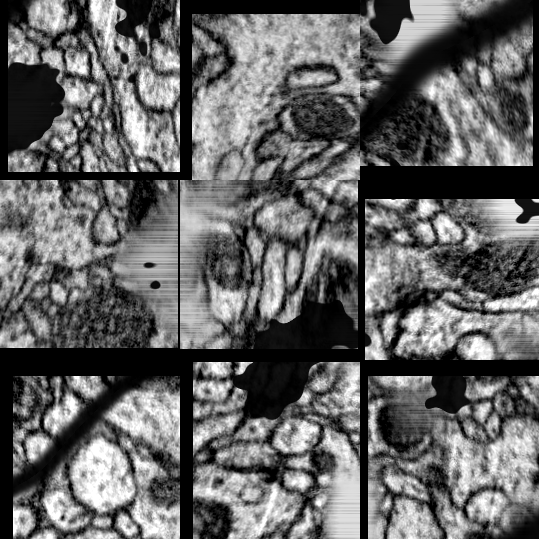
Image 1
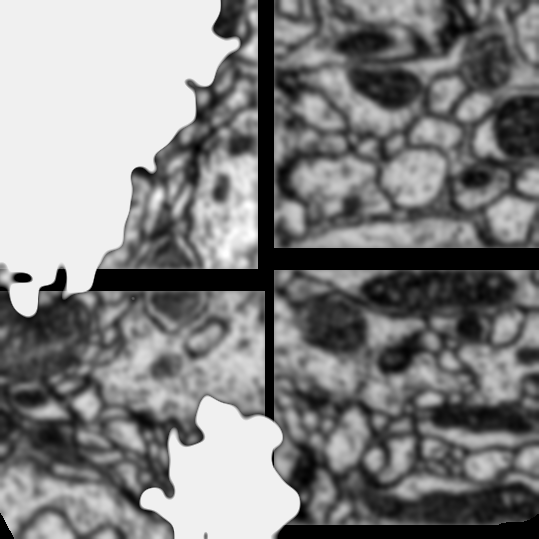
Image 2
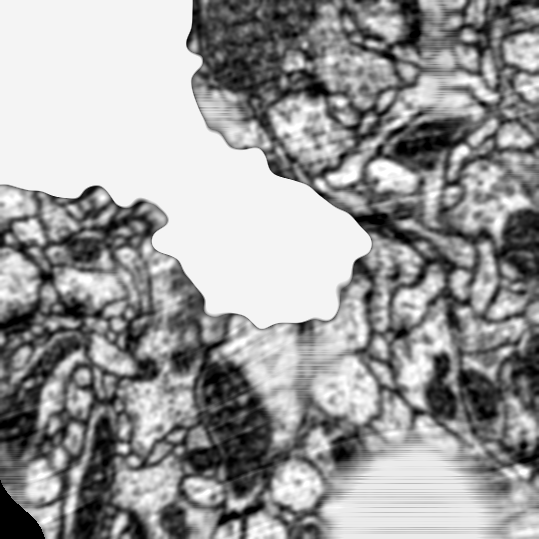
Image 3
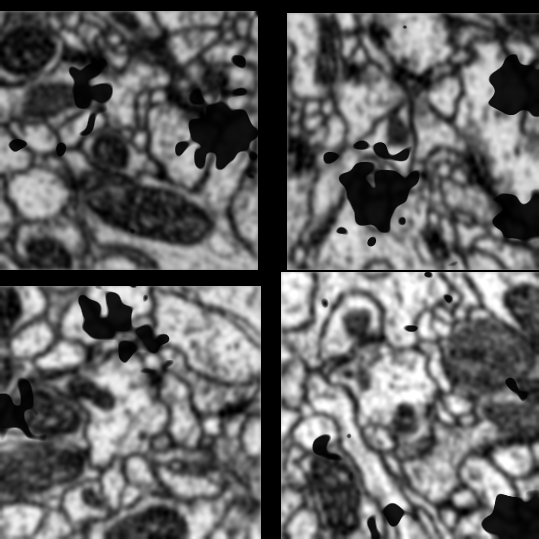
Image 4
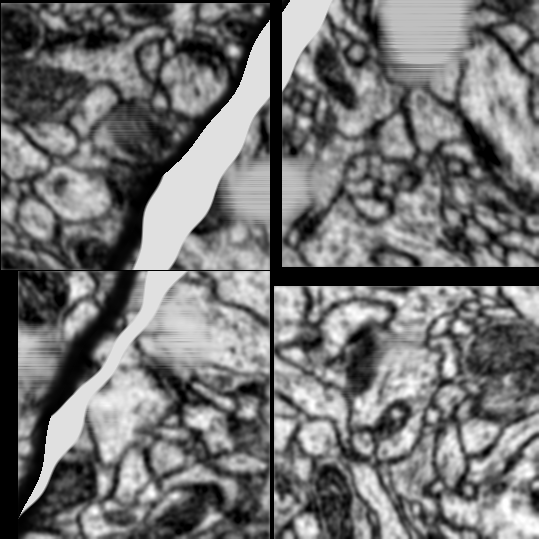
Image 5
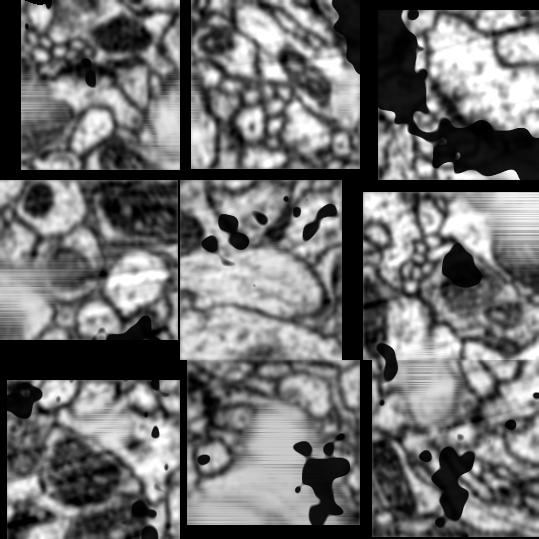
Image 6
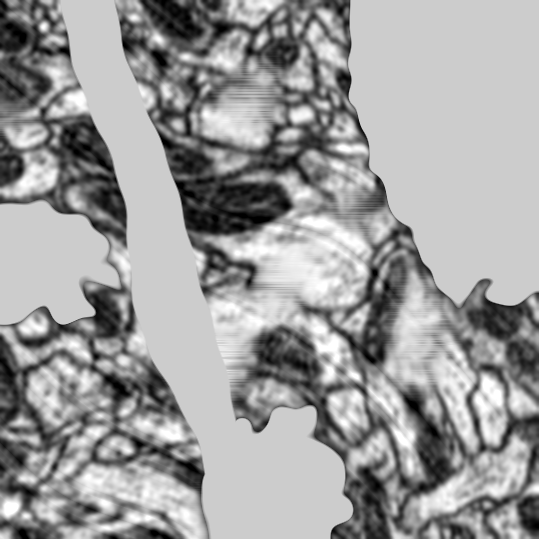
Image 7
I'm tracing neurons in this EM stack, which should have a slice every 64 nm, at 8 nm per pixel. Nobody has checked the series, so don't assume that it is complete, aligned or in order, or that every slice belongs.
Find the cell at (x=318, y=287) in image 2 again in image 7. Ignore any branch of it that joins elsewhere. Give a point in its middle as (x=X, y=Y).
(x=351, y=180)

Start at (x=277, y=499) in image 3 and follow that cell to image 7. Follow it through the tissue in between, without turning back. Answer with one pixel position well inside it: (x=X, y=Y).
(x=17, y=176)

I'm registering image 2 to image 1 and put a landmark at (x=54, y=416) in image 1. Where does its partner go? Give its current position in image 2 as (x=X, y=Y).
(x=531, y=211)

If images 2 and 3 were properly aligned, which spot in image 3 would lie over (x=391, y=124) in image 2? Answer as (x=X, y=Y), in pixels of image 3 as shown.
(x=404, y=380)

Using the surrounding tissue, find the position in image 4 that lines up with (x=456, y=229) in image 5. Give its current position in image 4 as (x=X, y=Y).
(x=434, y=234)

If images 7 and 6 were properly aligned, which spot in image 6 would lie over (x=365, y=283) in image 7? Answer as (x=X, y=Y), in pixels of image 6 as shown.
(x=324, y=291)

